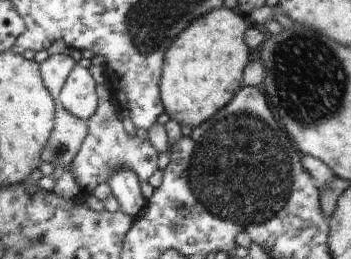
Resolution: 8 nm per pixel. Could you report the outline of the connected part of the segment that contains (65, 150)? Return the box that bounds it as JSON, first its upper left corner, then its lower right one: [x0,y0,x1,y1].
[41,103,87,167]

